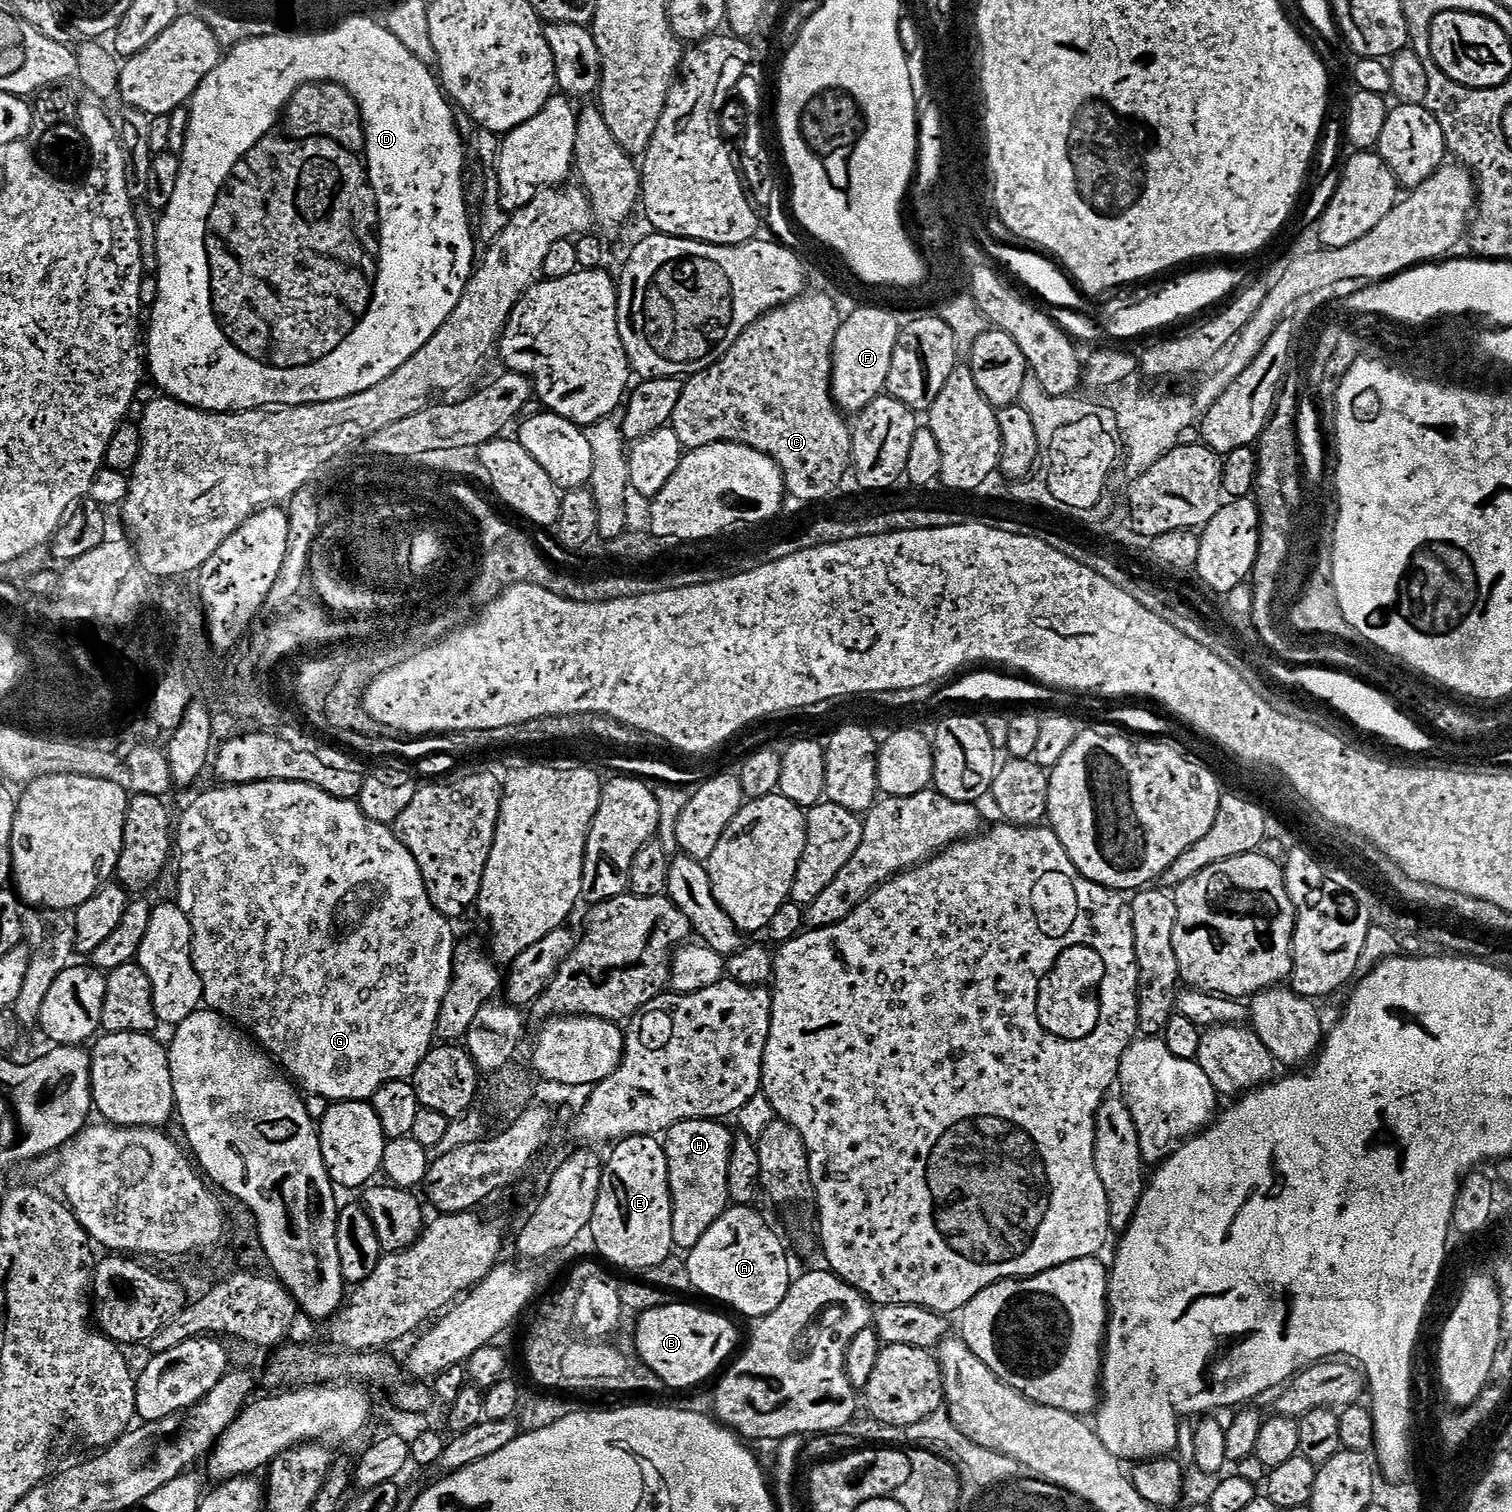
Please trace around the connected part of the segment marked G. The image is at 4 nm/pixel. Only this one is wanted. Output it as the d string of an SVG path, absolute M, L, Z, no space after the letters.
M259 780L253 784L215 787L210 789L209 792L202 793L185 810L184 817L178 820L178 827L174 832L174 848L178 856L180 852L180 897L178 897L178 903L192 927L192 961L198 970L198 978L204 987L203 1003L211 1011L219 1012L225 1020L231 1020L233 1024L243 1028L252 1037L253 1041L258 1042L260 1047L276 1061L277 1065L305 1093L321 1095L322 1098L326 1098L329 1102L339 1102L341 1100L362 1100L368 1102L371 1101L373 1094L386 1082L391 1080L408 1080L414 1074L414 1070L418 1070L422 1058L426 1058L428 1051L434 1047L438 1014L442 1010L442 998L446 998L446 990L452 981L452 960L456 957L456 945L458 943L458 937L452 933L453 921L449 917L443 916L430 902L428 891L422 882L422 874L418 870L418 862L414 862L414 854L410 854L410 850L406 850L406 846L389 825L379 824L370 818L366 818L366 814L360 809L356 800L339 800L309 784L286 782L285 780Z

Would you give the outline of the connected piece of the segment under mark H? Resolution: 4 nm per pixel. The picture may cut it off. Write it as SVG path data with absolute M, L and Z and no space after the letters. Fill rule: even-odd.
M719 1119L683 1120L663 1137L672 1192L673 1242L677 1249L690 1250L702 1242L702 1234L728 1211L727 1170L730 1166L734 1132Z

